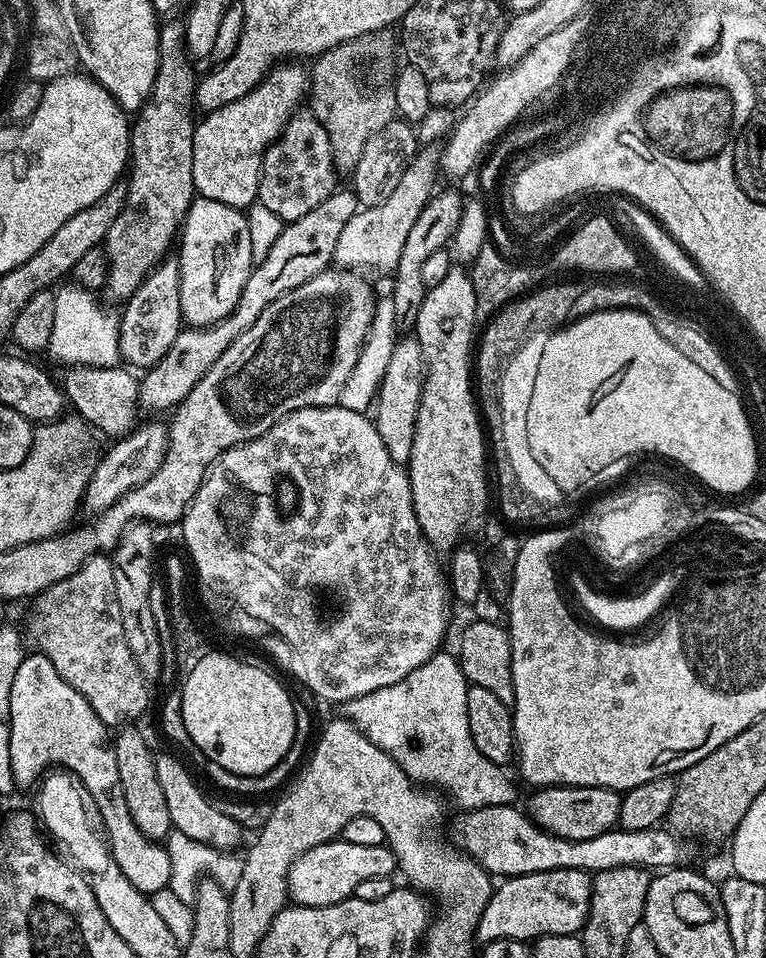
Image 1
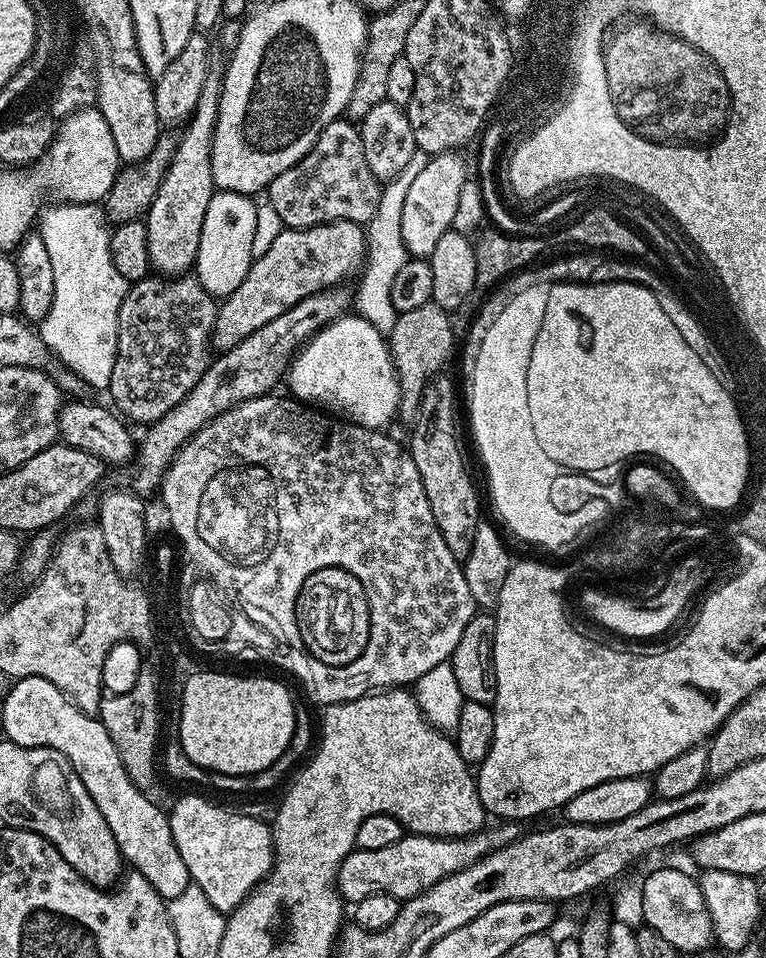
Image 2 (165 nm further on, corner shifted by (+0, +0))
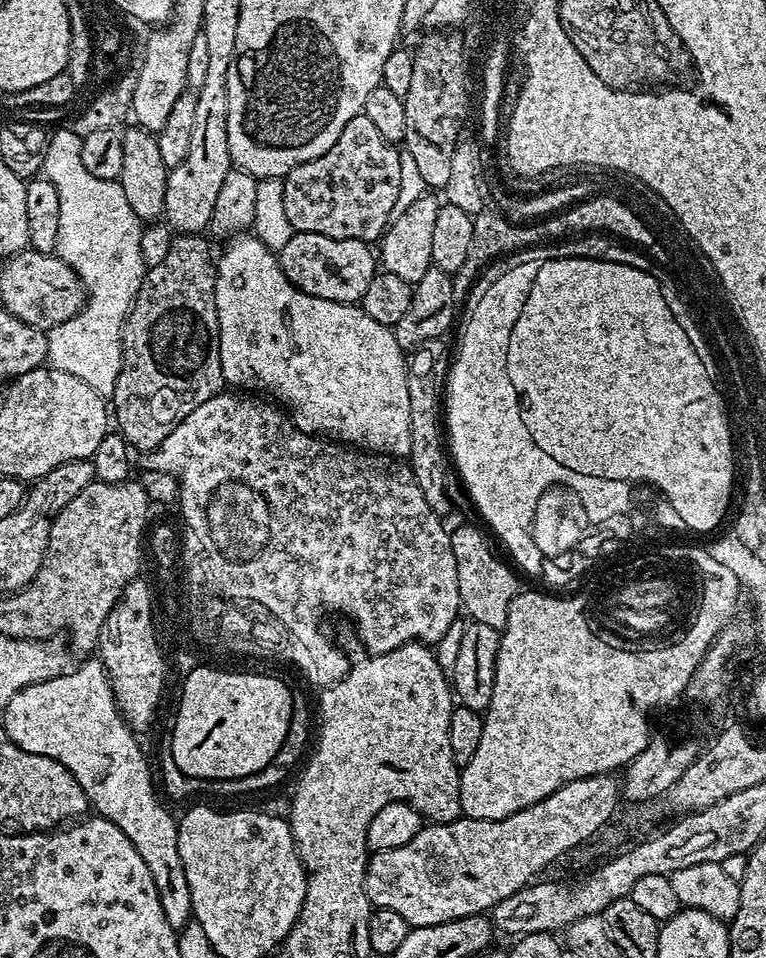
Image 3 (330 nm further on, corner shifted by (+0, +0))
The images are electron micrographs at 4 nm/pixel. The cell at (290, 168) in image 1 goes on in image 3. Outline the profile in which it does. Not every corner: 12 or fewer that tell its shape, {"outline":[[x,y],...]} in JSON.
{"outline":[[363,114],[283,177],[293,232],[376,242],[401,149]]}

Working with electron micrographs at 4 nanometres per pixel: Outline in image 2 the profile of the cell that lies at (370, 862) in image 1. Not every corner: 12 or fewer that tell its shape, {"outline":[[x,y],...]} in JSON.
{"outline":[[504,822],[472,836],[405,834],[349,851],[334,886],[349,905],[414,898],[517,839]]}

